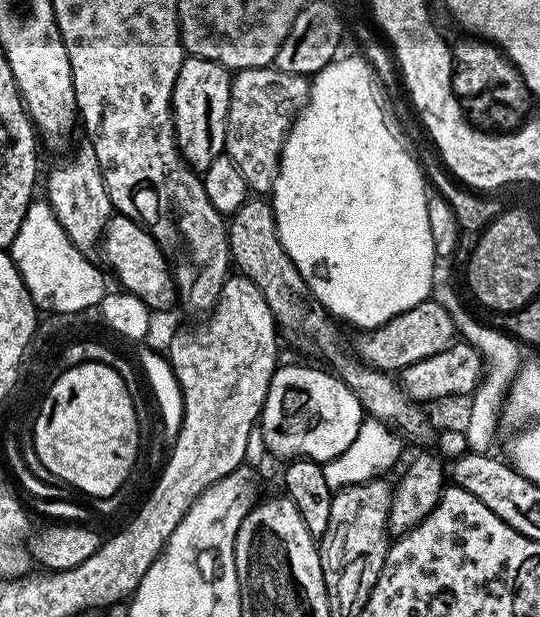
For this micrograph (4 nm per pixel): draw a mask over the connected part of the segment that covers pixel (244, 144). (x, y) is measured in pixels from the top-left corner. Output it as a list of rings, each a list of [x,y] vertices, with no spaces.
[[[273,65],[233,72],[224,154],[236,161],[236,169],[240,169],[244,181],[248,181],[248,189],[255,196],[266,197],[273,192],[286,135],[309,98],[310,79],[305,75],[284,73]]]

